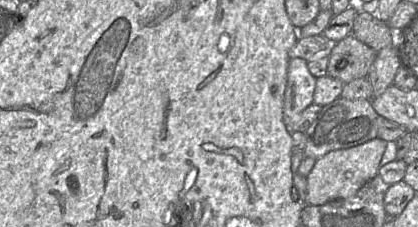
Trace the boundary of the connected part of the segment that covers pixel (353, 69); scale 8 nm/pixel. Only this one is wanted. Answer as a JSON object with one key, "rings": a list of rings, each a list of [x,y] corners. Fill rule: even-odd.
{"rings":[[[352,34],[348,35],[330,45],[327,75],[343,84],[366,77],[376,53]]]}

